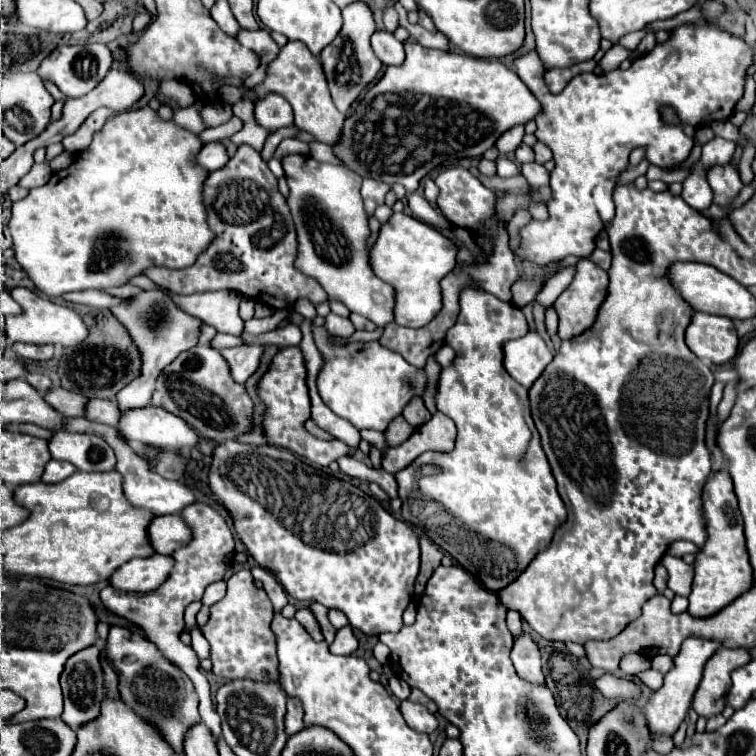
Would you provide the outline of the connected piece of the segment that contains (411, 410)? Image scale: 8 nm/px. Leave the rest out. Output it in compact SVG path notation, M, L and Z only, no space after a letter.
M413 398L413 400L409 402L409 406L403 410L403 418L405 418L413 428L417 428L417 426L425 424L425 422L431 418L431 414L429 414L429 410L423 406L423 400L421 400L421 398Z

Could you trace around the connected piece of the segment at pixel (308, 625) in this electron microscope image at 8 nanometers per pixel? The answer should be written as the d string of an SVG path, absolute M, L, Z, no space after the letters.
M309 608L299 610L295 618L301 622L301 626L303 626L303 628L309 632L309 636L311 636L313 640L317 640L317 642L321 642L321 640L323 640L321 628L319 628L319 624L317 624L317 620L315 620L315 616L313 616L313 612L311 612Z

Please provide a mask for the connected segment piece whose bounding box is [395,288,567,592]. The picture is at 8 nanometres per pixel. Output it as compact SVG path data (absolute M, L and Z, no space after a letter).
M465 288L461 292L461 312L459 312L457 324L447 332L447 338L445 338L445 342L457 352L457 360L449 368L443 368L441 378L439 378L439 388L437 388L437 410L443 412L443 414L447 414L455 422L455 426L457 426L457 444L447 454L443 454L443 452L425 452L409 468L405 468L405 470L401 470L401 472L395 474L397 484L399 484L399 498L403 502L403 520L409 522L409 524L413 524L415 528L421 528L425 532L425 536L433 544L437 544L441 550L445 550L447 554L451 554L469 574L473 574L479 582L483 582L483 586L487 590L491 590L491 592L503 590L513 580L517 580L519 574L529 566L529 562L551 544L551 538L553 538L555 530L567 518L565 504L563 504L563 500L561 500L561 496L557 492L557 482L553 478L551 466L549 466L547 456L545 456L545 452L541 448L541 442L539 442L539 432L533 428L533 424L531 424L531 420L527 416L527 408L529 408L527 388L523 388L521 384L517 384L507 374L507 370L503 368L503 350L501 350L503 342L507 342L511 338L521 338L525 334L527 334L527 320L520 308L517 308L512 303L497 300L489 292L481 292L481 290L473 290L473 288Z

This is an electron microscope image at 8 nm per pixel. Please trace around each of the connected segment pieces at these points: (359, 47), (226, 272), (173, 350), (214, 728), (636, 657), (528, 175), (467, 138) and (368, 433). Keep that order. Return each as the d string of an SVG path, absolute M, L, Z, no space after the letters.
M353 2L351 6L347 6L343 10L343 28L337 34L337 38L321 52L321 64L323 64L323 72L331 90L331 98L337 106L337 110L341 114L347 114L351 104L359 98L359 94L377 78L379 70L381 70L381 62L379 58L373 54L369 38L375 32L375 20L373 20L373 12L369 10L367 4L363 2Z
M247 144L239 146L235 158L231 158L225 168L209 174L203 200L209 212L209 228L217 234L217 240L189 268L169 270L151 266L145 274L157 286L175 294L233 290L253 300L261 298L263 304L275 310L287 310L299 298L307 298L315 306L327 300L325 290L293 266L297 256L295 224L285 198L277 190L277 178L257 150Z
M149 290L149 292L141 292L131 300L125 300L123 304L119 304L117 308L111 308L111 312L117 316L117 320L129 330L131 338L135 340L135 344L141 350L141 358L143 358L143 368L141 368L141 376L135 378L129 386L125 386L119 394L117 394L117 402L121 406L121 410L129 410L129 408L143 408L149 406L153 388L155 388L155 380L159 376L159 372L171 364L181 352L193 348L197 344L199 338L199 326L201 320L193 318L185 312L181 312L173 300L169 296L165 296L161 290Z
M195 502L195 504L187 506L181 512L181 516L183 516L185 522L189 522L189 526L193 530L193 540L191 540L189 546L177 548L173 552L173 558L177 560L177 564L175 564L175 570L173 570L175 574L169 576L169 580L165 582L165 594L159 594L159 592L149 592L149 594L121 592L117 588L105 586L101 590L101 602L105 604L105 608L109 612L139 624L145 630L147 638L163 652L163 656L169 658L173 664L177 664L189 676L189 680L193 682L195 692L197 692L197 696L201 700L199 702L201 720L209 726L211 734L215 738L219 738L221 736L221 718L219 718L219 714L213 708L213 702L211 702L211 696L209 696L209 682L199 672L199 660L197 660L193 648L185 646L179 640L179 634L185 628L183 612L185 612L187 604L191 604L195 600L201 600L201 596L203 596L203 592L205 592L205 588L209 584L213 584L217 580L223 580L223 576L227 572L225 556L229 556L235 550L235 540L233 540L233 532L227 526L225 518L221 516L221 512L217 512L215 508L211 508L211 506L203 504L203 502Z
M635 652L624 655L620 662L621 671L628 676L636 676L639 672L645 671L650 667L650 660Z
M531 162L530 165L521 167L522 175L533 187L540 187L549 184L550 173L544 166Z
M407 40L405 42L405 62L403 66L389 66L383 74L383 78L365 94L365 98L357 104L353 116L349 116L345 120L345 126L343 126L343 134L341 134L341 142L333 148L335 154L345 162L347 168L351 168L353 172L357 172L359 176L363 178L375 178L375 180L383 180L387 182L389 186L393 184L403 184L407 188L407 192L415 192L419 188L419 182L423 176L427 176L433 168L445 164L445 162L453 162L453 160L461 160L461 158L481 158L485 150L493 148L497 138L511 130L513 126L525 126L529 120L535 120L535 116L541 112L541 104L537 102L537 98L531 94L531 90L523 84L523 80L513 72L509 70L503 62L499 60L481 60L481 58L473 58L473 56L467 56L467 54L457 54L457 52L445 52L445 50L435 50L435 48L425 48L417 42L411 42Z
M361 430L363 440L367 440L369 444L373 444L379 452L385 452L389 448L387 440L385 440L385 432L377 432L377 430Z

